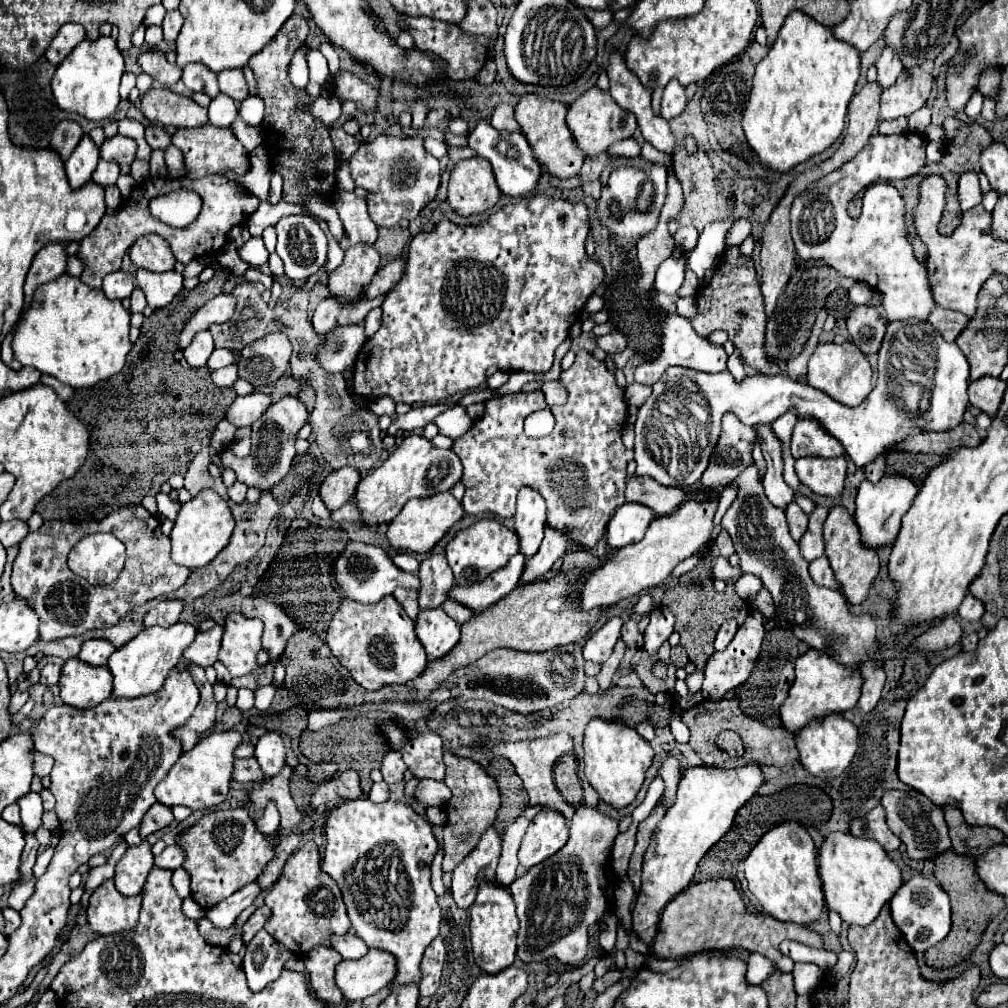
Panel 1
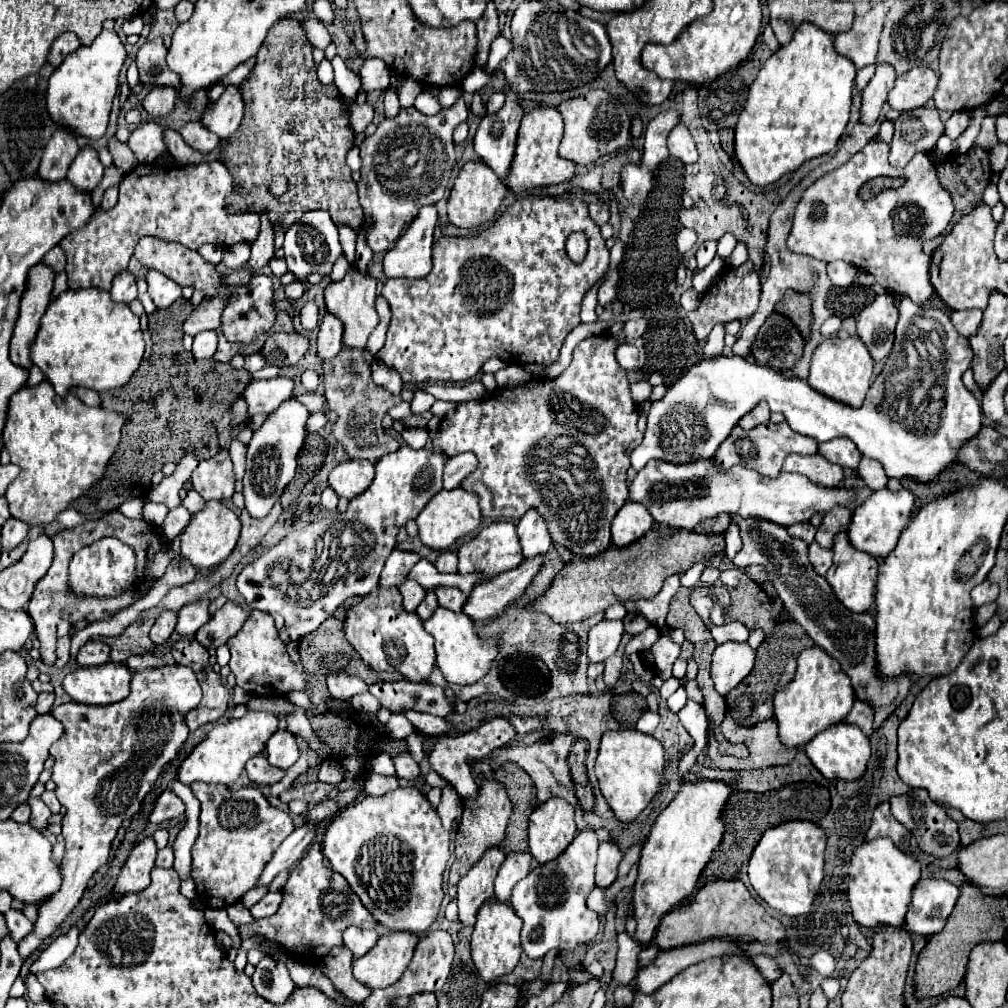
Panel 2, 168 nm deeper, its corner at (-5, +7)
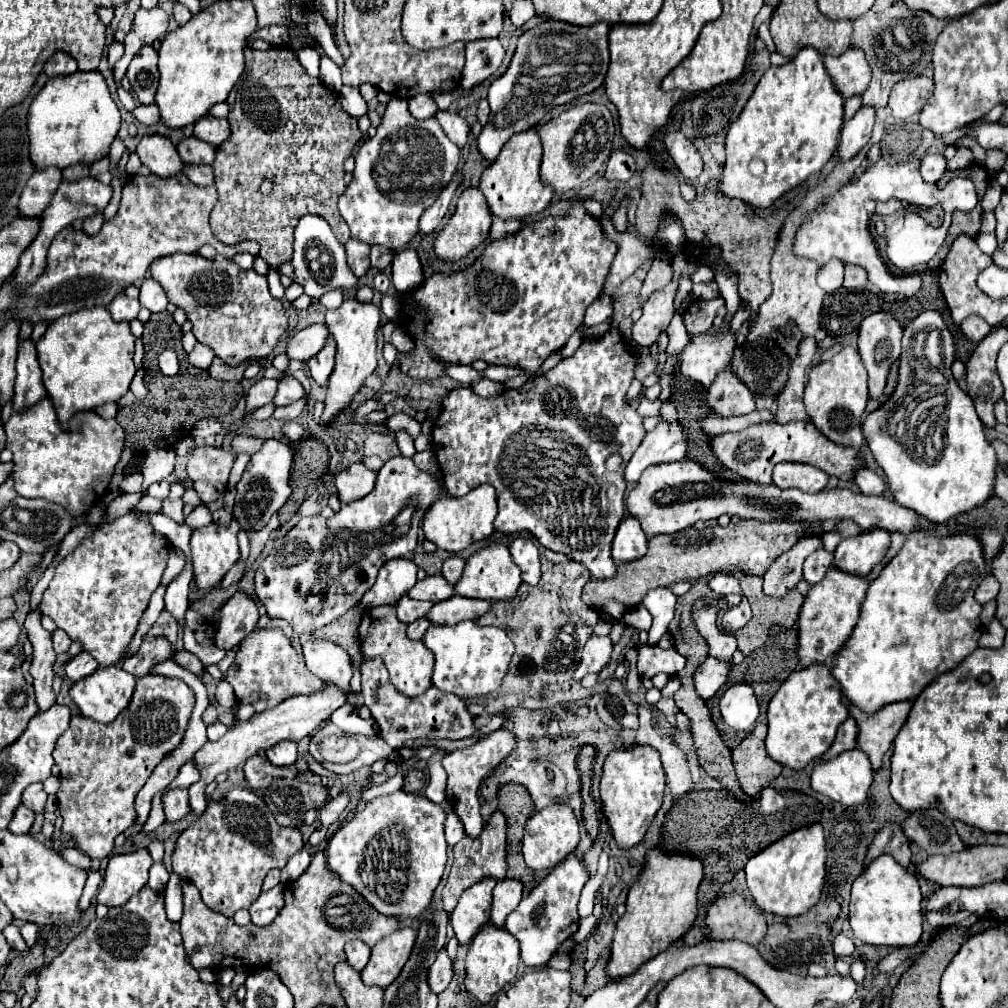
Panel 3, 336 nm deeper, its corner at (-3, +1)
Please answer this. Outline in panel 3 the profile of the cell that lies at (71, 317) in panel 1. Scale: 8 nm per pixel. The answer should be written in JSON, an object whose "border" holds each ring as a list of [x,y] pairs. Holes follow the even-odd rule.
{"border":[[[102,306],[58,318],[38,340],[38,362],[44,386],[54,402],[62,426],[78,410],[92,410],[104,402],[118,402],[130,388],[134,366],[134,334],[128,322],[116,322]]]}

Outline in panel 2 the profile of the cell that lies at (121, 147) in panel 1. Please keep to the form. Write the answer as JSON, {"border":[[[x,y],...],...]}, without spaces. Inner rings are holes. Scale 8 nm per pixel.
{"border":[[[156,122],[140,124],[128,140],[128,148],[136,154],[140,164],[152,164],[158,156],[168,154],[166,142],[164,142],[164,126]]]}

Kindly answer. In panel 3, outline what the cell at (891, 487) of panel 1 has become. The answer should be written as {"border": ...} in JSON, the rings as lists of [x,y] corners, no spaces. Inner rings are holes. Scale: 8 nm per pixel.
{"border":[[[876,526],[840,542],[834,552],[834,564],[844,572],[868,576],[872,568],[886,556],[888,548],[890,532]]]}

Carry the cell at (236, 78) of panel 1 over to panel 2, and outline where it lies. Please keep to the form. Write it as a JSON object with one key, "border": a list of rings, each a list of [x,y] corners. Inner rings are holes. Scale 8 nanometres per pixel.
{"border":[[[226,86],[226,92],[212,104],[212,108],[206,108],[200,114],[202,126],[210,128],[220,138],[228,138],[236,132],[240,126],[240,120],[244,116],[244,102],[242,94],[236,86]]]}

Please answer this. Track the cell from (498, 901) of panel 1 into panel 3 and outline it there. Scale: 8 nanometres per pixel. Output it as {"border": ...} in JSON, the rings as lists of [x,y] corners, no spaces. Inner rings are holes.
{"border":[[[484,924],[480,932],[472,938],[468,956],[466,956],[466,988],[480,1000],[490,1002],[490,998],[500,992],[508,982],[514,980],[516,968],[520,962],[520,944],[518,940],[504,928],[496,928],[494,924]]]}

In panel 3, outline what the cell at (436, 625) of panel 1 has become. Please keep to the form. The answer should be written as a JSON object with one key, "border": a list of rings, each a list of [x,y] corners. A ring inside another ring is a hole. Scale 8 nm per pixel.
{"border":[[[460,622],[452,626],[430,624],[422,640],[436,658],[432,684],[458,698],[476,698],[496,690],[508,670],[510,656],[514,654],[514,642],[502,628],[478,626],[476,622]]]}

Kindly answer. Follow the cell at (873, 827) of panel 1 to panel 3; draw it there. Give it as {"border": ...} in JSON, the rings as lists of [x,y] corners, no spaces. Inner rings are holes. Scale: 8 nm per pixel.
{"border":[[[884,824],[872,844],[868,846],[868,854],[866,854],[866,862],[872,862],[876,856],[880,854],[890,854],[896,858],[896,862],[900,862],[904,868],[908,868],[910,864],[910,840],[904,836],[904,832],[898,828],[898,824]]]}

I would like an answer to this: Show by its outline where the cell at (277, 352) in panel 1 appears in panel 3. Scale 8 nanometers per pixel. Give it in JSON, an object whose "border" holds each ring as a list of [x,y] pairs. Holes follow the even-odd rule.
{"border":[[[310,324],[304,330],[296,332],[288,346],[286,346],[286,356],[290,360],[300,360],[306,362],[310,360],[314,354],[318,354],[324,346],[324,340],[328,338],[328,328],[324,324]]]}

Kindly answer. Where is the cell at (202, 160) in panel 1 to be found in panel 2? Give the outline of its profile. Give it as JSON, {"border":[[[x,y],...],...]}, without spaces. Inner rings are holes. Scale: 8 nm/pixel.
{"border":[[[188,122],[182,130],[180,130],[182,138],[186,140],[188,146],[196,148],[198,152],[210,152],[218,146],[220,138],[214,136],[210,130],[206,130],[200,122]]]}

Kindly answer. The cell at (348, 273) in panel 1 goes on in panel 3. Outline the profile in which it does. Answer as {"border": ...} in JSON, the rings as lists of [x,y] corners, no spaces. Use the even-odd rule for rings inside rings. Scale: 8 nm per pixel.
{"border":[[[346,298],[340,308],[326,312],[326,326],[332,334],[332,338],[338,344],[336,350],[336,366],[330,374],[328,382],[328,394],[322,414],[322,424],[332,422],[332,418],[346,408],[346,404],[352,400],[352,396],[360,390],[364,380],[374,372],[376,368],[376,328],[380,324],[380,308],[372,302],[358,302]]]}

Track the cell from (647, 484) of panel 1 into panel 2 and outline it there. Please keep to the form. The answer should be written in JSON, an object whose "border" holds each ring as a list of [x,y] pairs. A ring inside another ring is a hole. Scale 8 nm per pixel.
{"border":[[[702,458],[688,464],[650,460],[632,480],[628,500],[644,504],[652,518],[668,528],[692,530],[702,520],[722,512],[768,520],[788,528],[798,522],[808,522],[814,514],[830,512],[834,506],[850,506],[856,500],[856,494],[852,488],[826,488],[814,484],[800,474],[780,472],[780,476],[768,478],[744,466],[720,468],[714,458]]]}

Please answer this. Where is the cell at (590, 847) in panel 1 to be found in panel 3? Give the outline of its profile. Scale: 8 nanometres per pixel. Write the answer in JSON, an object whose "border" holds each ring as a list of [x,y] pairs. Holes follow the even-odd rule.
{"border":[[[568,854],[566,860],[562,860],[556,868],[550,870],[550,874],[530,892],[526,894],[520,904],[508,914],[504,928],[516,936],[520,942],[520,956],[522,962],[530,968],[546,966],[548,960],[554,956],[556,948],[576,934],[578,930],[578,912],[576,904],[580,898],[580,890],[588,882],[588,866],[584,858],[578,858],[576,854]]]}

